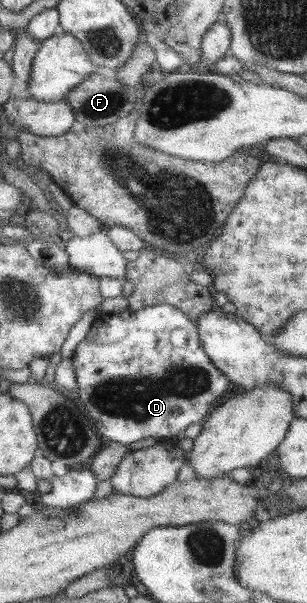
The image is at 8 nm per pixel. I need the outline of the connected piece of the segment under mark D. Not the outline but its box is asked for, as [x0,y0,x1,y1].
[73,304,231,445]

